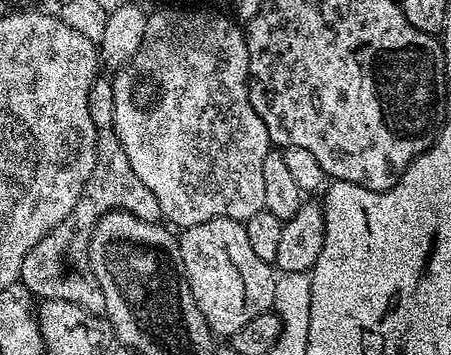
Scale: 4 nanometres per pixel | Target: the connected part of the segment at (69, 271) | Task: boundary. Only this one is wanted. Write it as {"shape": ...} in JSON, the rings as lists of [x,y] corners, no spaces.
{"shape":[[[99,78],[92,82],[92,90],[88,90],[88,114],[92,114],[92,122],[98,131],[96,138],[96,166],[88,178],[88,182],[82,188],[80,198],[76,198],[76,206],[72,206],[72,214],[60,222],[28,254],[22,263],[20,283],[23,288],[30,291],[31,297],[42,300],[59,300],[60,302],[72,302],[89,312],[105,313],[106,299],[104,290],[100,290],[100,282],[90,265],[90,243],[92,242],[92,230],[96,222],[105,212],[136,212],[139,214],[160,213],[160,202],[156,202],[156,194],[136,178],[136,170],[132,170],[132,162],[128,162],[128,154],[124,154],[124,146],[120,146],[120,138],[114,129],[114,115],[116,114],[116,98],[114,86],[109,79]]]}

